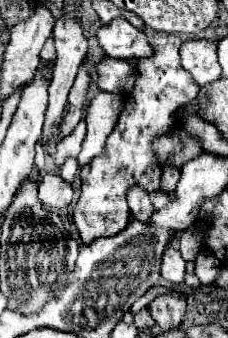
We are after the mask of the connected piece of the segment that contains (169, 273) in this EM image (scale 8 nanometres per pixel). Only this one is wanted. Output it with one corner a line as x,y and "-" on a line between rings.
169,247
163,255
163,265
161,265
161,277
167,279
169,283
183,283
185,279
185,261
179,251

